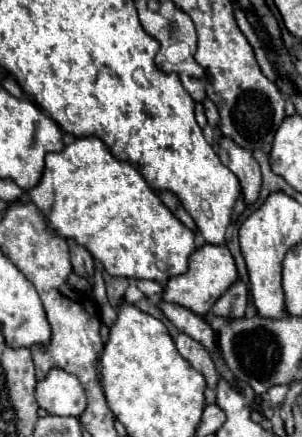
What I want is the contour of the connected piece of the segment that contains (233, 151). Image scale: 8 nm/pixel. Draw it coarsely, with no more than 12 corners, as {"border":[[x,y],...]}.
{"border":[[221,138],[221,162],[241,182],[245,204],[261,190],[261,170],[249,150]]}

